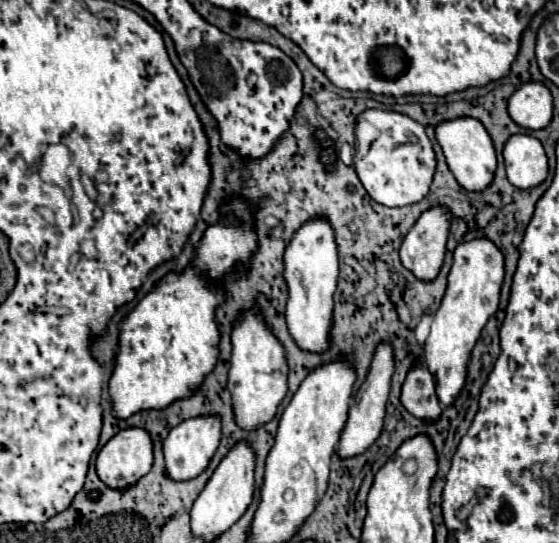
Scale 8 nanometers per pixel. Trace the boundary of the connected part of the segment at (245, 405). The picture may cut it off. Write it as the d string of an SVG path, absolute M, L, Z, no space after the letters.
M250 309L232 329L232 359L228 371L228 389L232 393L234 421L240 429L254 431L272 421L278 405L288 393L288 365L280 341L268 333L268 325L260 317L260 309Z

